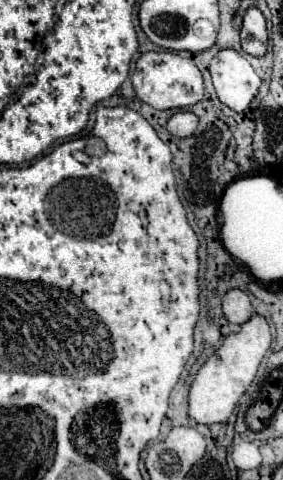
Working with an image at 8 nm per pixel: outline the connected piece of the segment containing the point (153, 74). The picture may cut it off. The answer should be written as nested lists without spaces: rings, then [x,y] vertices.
[[[160,50],[160,52],[148,52],[138,58],[136,70],[132,74],[132,86],[136,96],[150,104],[156,110],[168,110],[168,108],[188,108],[202,100],[204,94],[204,82],[202,72],[194,64],[192,58],[184,58],[178,52]]]

